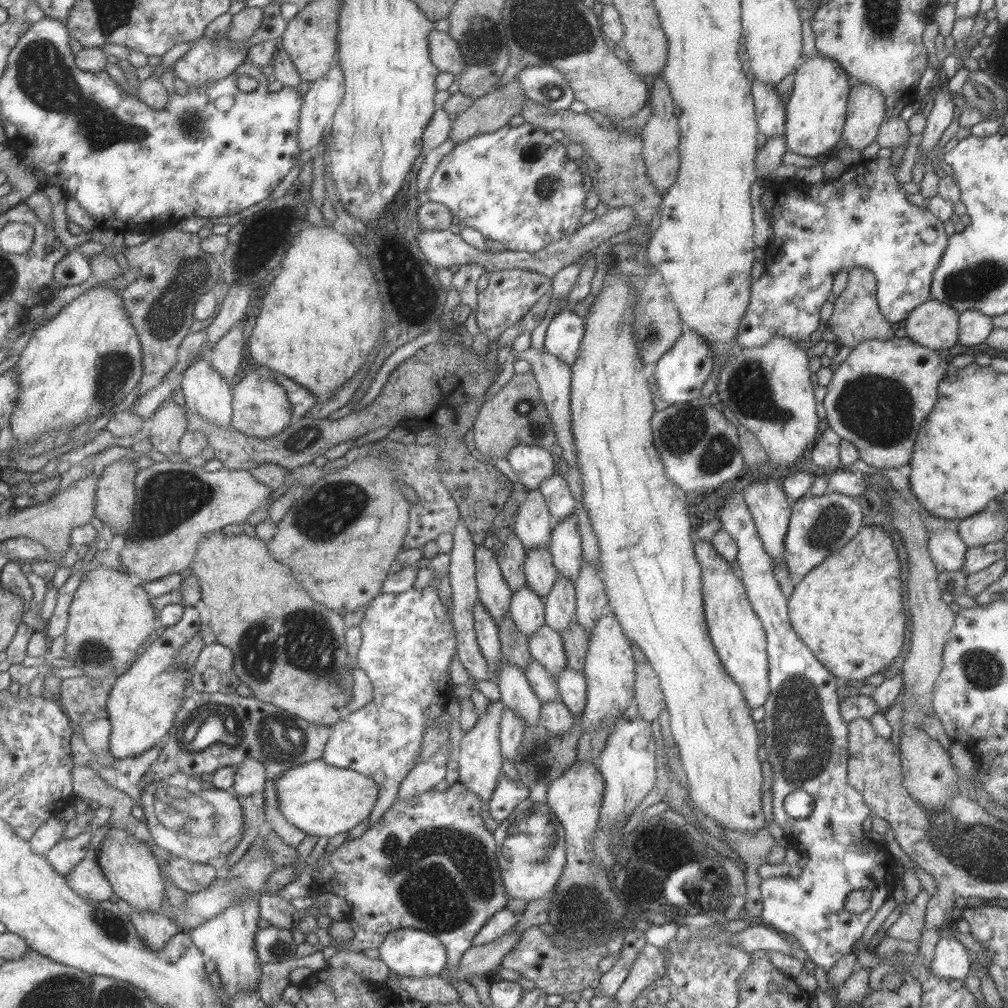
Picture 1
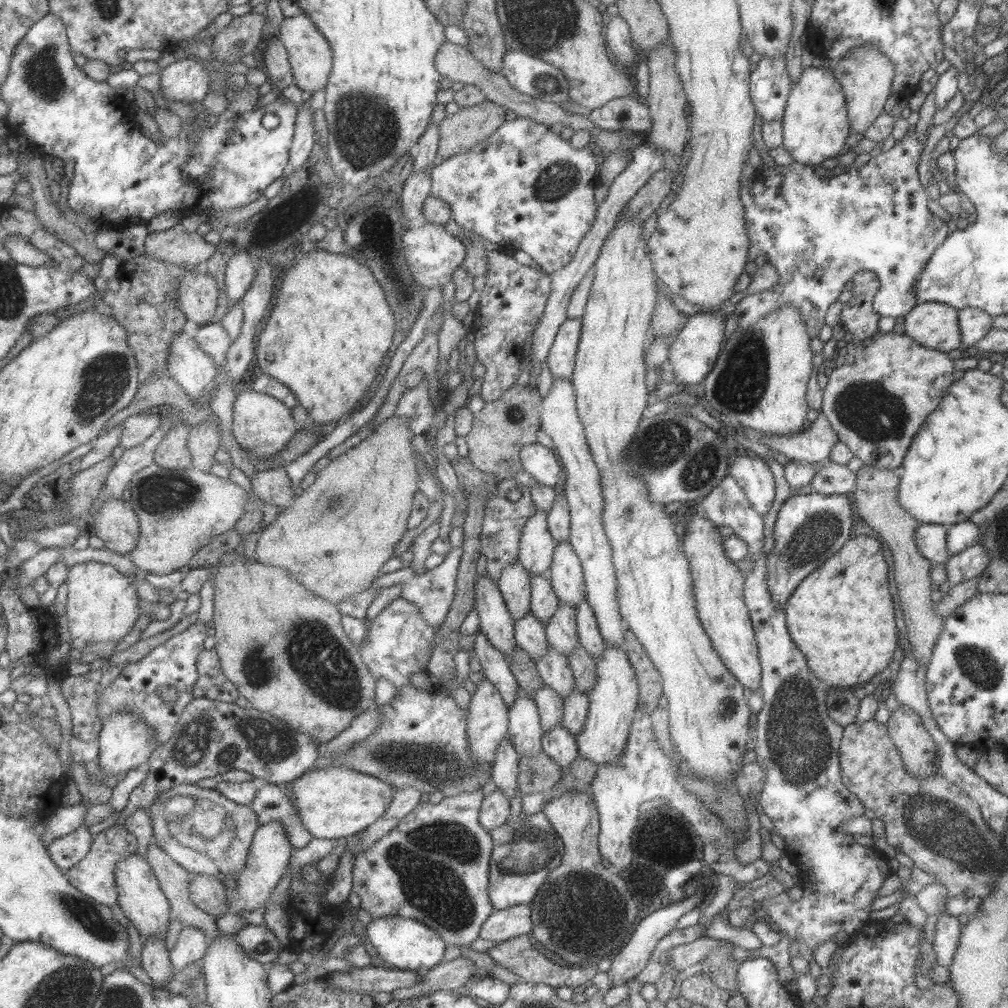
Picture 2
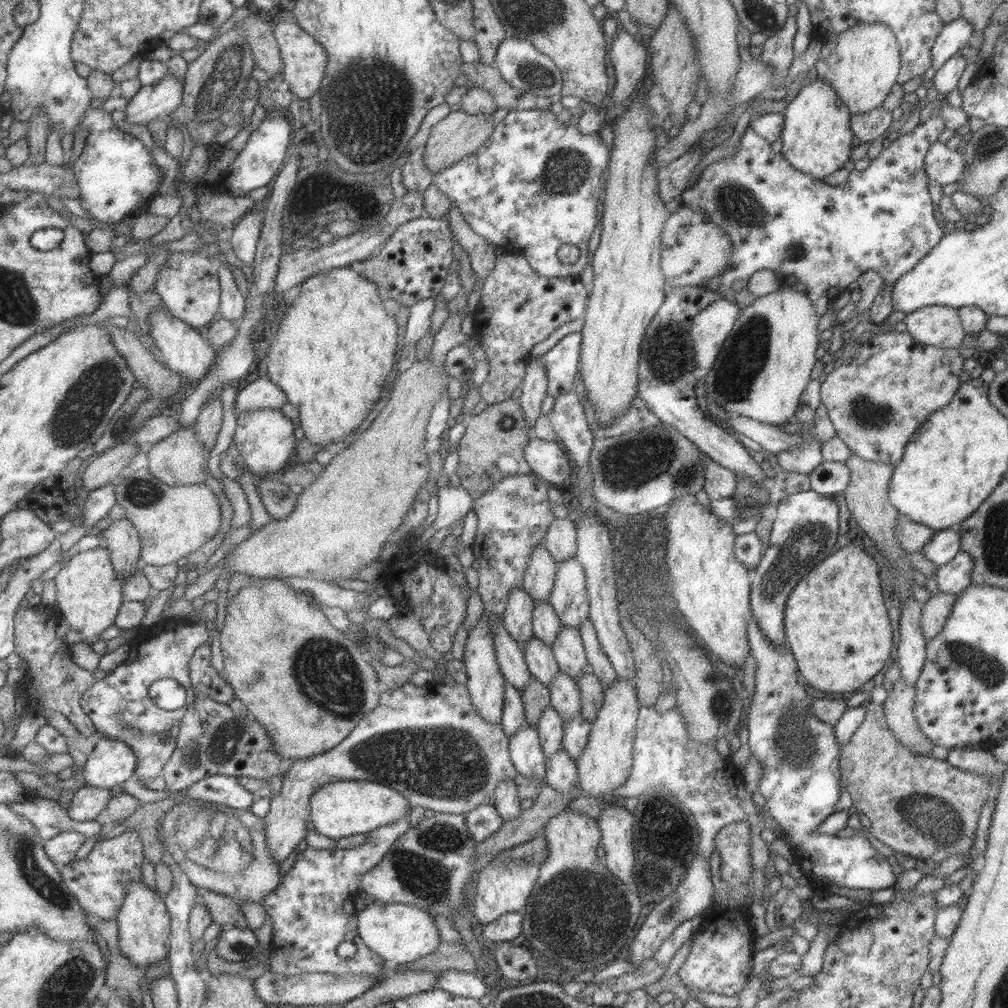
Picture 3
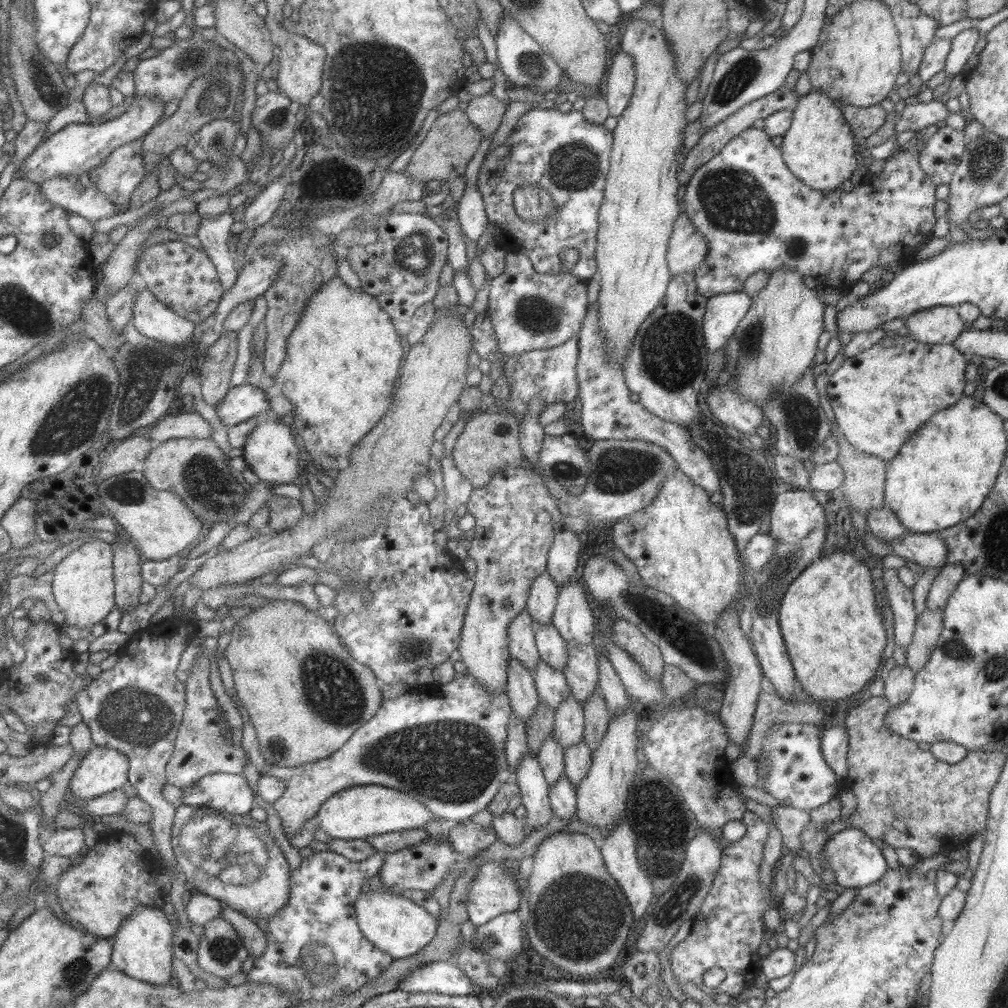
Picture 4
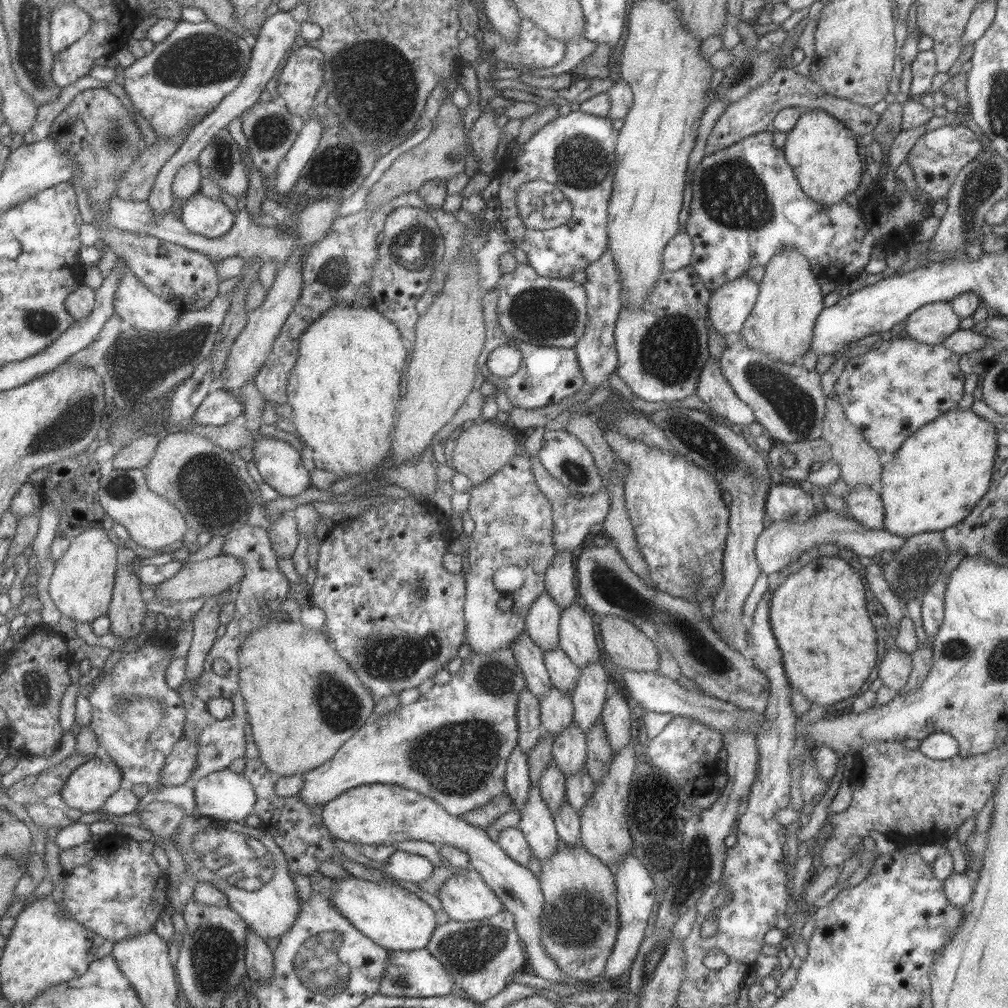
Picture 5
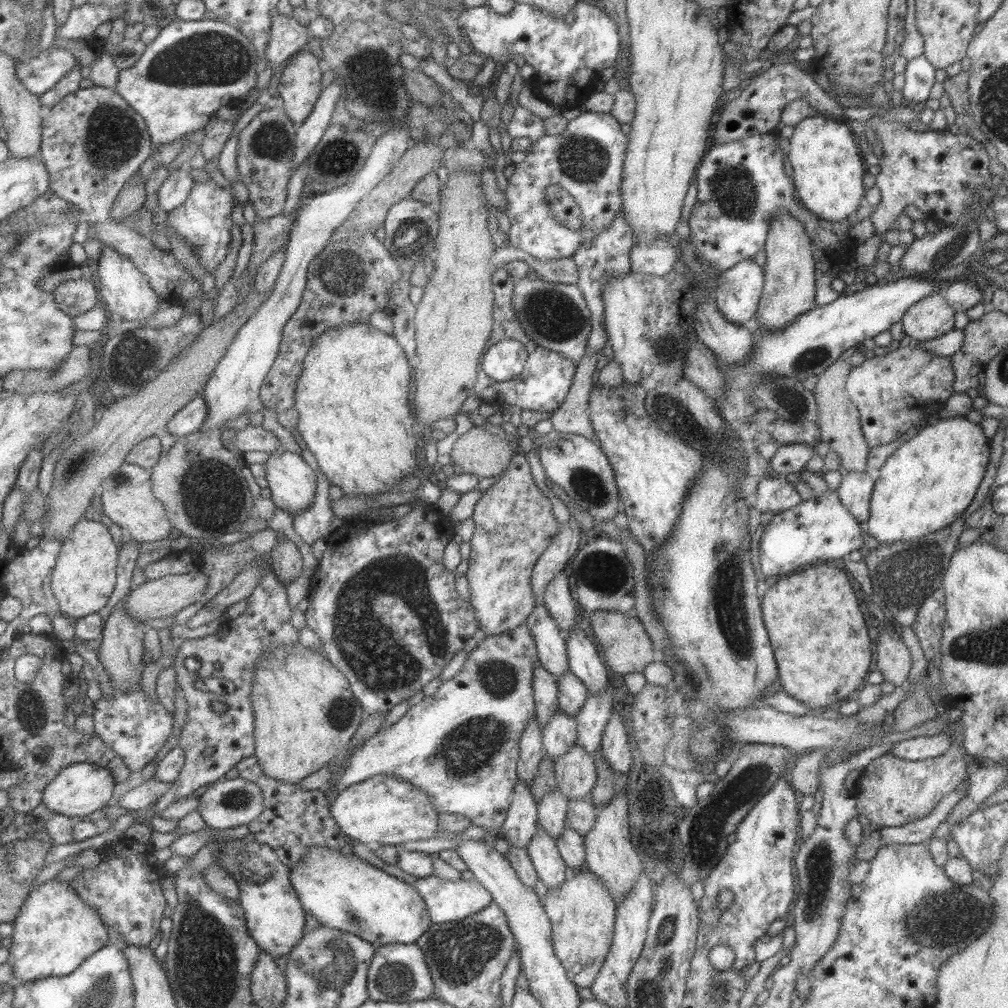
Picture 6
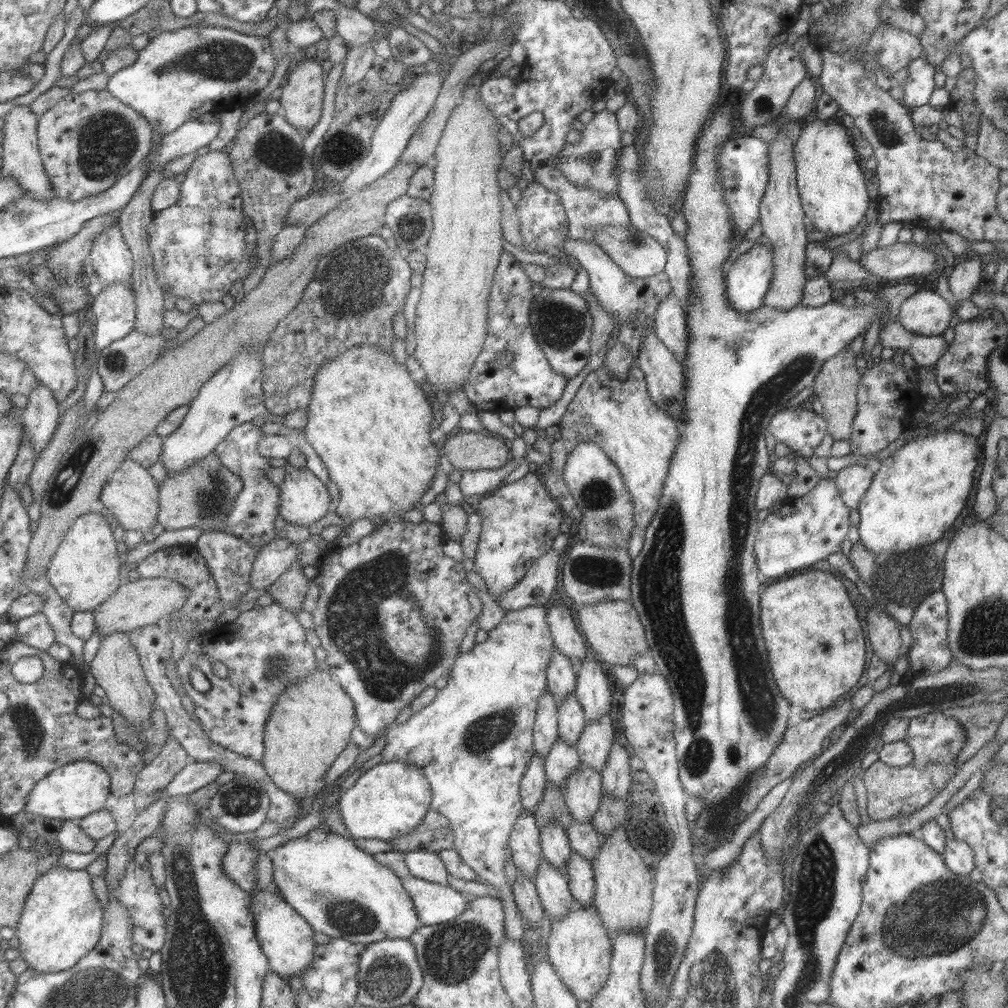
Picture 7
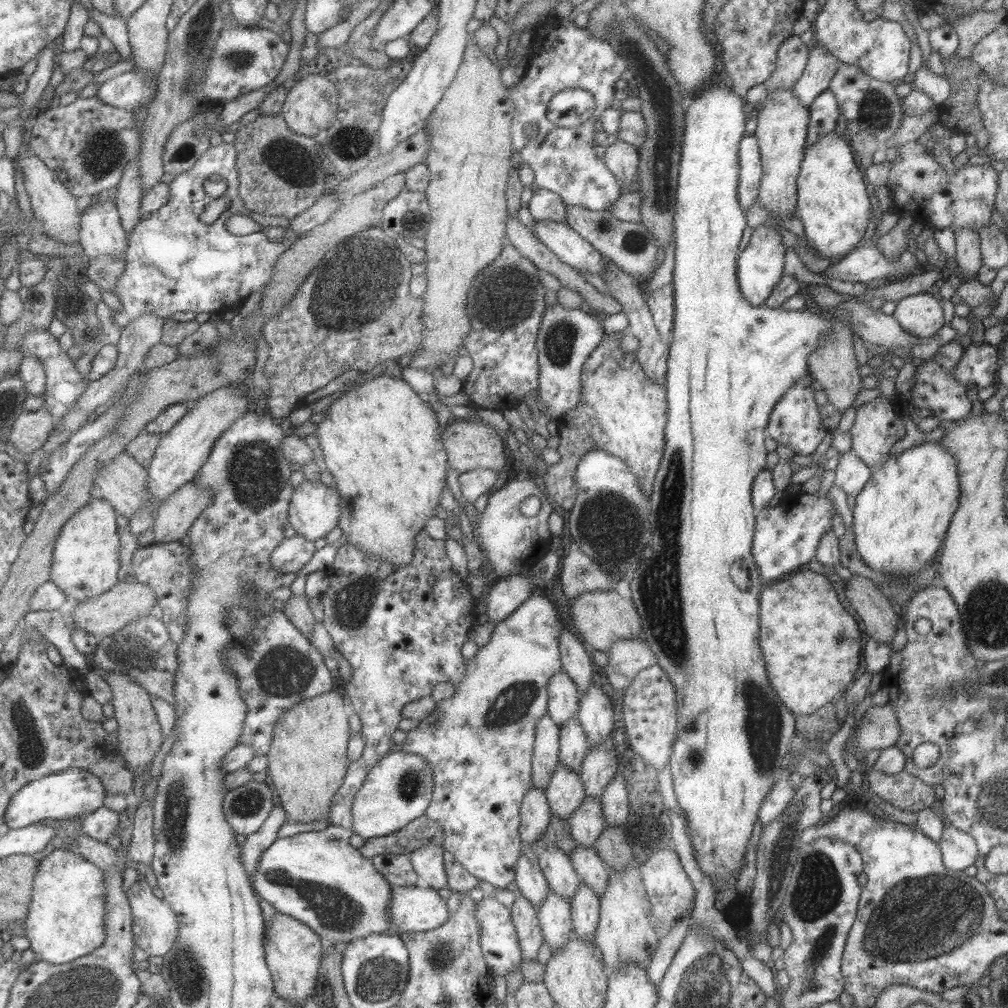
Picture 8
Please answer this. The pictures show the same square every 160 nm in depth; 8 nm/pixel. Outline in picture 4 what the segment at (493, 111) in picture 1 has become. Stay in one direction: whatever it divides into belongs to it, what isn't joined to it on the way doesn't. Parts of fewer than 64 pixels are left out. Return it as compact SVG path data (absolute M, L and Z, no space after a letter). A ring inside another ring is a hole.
M455 108L442 113L434 120L423 140L418 141L417 147L411 152L408 162L400 172L421 182L433 179L449 182L464 172L467 162L481 144L481 140L482 134L469 122L464 111Z

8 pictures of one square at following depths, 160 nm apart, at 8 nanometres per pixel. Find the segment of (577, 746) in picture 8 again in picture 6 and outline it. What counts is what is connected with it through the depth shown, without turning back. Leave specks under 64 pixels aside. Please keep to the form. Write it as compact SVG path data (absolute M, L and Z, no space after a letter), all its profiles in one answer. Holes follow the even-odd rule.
M570 672L557 678L556 685L558 688L558 710L574 718L588 697L588 690Z

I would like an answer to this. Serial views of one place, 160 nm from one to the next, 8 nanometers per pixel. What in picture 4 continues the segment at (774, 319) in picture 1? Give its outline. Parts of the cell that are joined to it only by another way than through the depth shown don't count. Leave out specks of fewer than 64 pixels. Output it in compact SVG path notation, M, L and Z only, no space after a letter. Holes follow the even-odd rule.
M934 124L926 126L919 131L919 139L915 142L909 140L903 147L898 148L900 150L895 157L887 157L885 159L883 169L877 173L873 173L873 182L871 184L871 178L869 182L857 183L852 185L851 191L843 191L841 189L830 190L829 192L821 192L820 190L813 190L808 186L805 186L798 178L795 178L791 171L785 166L782 159L782 152L779 147L773 146L770 141L769 134L763 129L757 129L754 127L746 128L735 136L731 137L731 140L727 141L727 144L721 148L721 150L713 155L705 164L702 164L692 172L692 175L688 178L685 186L683 186L680 192L680 205L681 210L688 218L690 224L693 225L694 230L705 239L708 253L705 255L703 262L697 267L694 273L694 280L697 292L707 298L717 296L717 294L727 294L729 292L741 292L743 291L743 283L746 278L757 270L765 270L770 273L781 267L789 267L795 269L801 277L810 276L815 280L815 284L825 287L840 287L844 281L852 282L859 281L862 278L862 274L867 272L871 267L881 267L883 270L887 268L892 273L897 273L899 266L901 266L901 258L907 260L909 256L916 259L916 253L920 246L931 241L932 228L935 222L935 216L933 215L933 207L936 201L935 199L935 187L926 176L925 173L919 168L918 165L918 150L924 145L924 142L937 130Z

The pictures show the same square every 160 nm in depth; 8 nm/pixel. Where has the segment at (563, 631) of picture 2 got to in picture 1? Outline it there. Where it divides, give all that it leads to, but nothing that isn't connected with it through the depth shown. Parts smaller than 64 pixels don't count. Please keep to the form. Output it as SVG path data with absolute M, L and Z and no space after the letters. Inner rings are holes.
M557 576L543 601L544 624L557 633L563 632L574 621L576 594L573 580Z

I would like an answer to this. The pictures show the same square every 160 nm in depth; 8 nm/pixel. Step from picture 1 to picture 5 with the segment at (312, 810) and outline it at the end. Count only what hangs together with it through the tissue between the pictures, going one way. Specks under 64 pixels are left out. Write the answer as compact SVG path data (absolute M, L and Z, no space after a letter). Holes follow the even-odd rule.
M375 783L345 790L333 801L324 804L321 816L323 825L331 836L353 845L391 845L407 840L421 840L437 847L451 846L465 853L470 868L481 875L483 882L497 897L503 909L513 915L515 930L526 954L525 969L547 982L563 985L572 983L559 970L557 963L553 962L541 944L539 915L544 902L539 879L526 866L517 864L503 853L499 846L488 838L485 830L450 816L431 798L393 784Z

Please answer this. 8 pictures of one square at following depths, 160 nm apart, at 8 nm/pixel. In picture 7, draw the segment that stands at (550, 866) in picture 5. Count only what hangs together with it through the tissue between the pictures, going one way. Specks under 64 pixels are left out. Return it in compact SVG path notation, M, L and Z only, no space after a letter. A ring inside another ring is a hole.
M573 906L573 910L567 911L565 917L551 921L549 937L547 939L547 957L553 972L559 977L559 980L566 986L567 990L577 1000L590 1000L601 990L608 977L613 938L606 932L605 927L599 919L599 913L593 906L587 909Z

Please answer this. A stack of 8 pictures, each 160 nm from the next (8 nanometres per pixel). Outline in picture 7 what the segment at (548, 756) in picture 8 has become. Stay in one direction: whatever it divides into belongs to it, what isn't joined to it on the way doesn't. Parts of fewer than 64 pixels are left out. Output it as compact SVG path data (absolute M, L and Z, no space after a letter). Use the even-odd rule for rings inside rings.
M544 690L537 705L532 730L532 745L539 759L545 759L558 739L557 711L558 698Z

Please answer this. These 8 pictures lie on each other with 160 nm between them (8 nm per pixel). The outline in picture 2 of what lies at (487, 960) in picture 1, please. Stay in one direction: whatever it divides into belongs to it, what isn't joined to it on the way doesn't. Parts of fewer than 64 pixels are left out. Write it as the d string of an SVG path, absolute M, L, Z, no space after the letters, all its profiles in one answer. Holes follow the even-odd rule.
M462 956L437 963L429 970L421 972L420 979L407 988L396 988L389 992L391 1000L403 1003L408 999L428 995L436 990L455 990L477 975L476 966L472 960Z

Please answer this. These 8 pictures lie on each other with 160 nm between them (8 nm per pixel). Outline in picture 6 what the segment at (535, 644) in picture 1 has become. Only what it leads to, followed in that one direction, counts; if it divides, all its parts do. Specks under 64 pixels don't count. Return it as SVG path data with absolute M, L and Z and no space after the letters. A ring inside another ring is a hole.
M574 744L554 762L554 778L559 792L568 802L585 799L597 779L595 763L589 754Z

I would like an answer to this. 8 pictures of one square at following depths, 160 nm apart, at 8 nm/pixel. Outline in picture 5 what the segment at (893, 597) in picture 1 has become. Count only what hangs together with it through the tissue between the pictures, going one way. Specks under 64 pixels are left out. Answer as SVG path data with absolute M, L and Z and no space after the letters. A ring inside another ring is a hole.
M820 556L819 558L811 560L801 568L791 569L785 572L784 577L781 579L781 584L770 594L768 600L769 624L778 649L781 651L781 660L785 676L791 688L801 693L810 703L813 702L816 705L826 707L855 695L855 692L863 686L863 682L865 682L865 679L869 676L869 672L871 672L871 669L875 666L875 658L877 658L877 654L875 653L875 632L873 632L873 626L871 626L871 622L869 622L869 618L867 618L865 594L863 594L863 592L865 592L865 590L863 590L861 578L859 578L859 573L857 569L855 569L854 564L849 560L842 560L838 556L829 556L829 558Z

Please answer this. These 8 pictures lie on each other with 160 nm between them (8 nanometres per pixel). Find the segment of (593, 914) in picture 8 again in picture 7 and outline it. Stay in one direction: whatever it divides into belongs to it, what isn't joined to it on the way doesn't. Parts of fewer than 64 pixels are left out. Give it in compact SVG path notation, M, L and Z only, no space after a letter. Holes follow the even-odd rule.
M571 851L566 862L565 875L575 907L587 909L593 903L592 897L595 890L592 864Z

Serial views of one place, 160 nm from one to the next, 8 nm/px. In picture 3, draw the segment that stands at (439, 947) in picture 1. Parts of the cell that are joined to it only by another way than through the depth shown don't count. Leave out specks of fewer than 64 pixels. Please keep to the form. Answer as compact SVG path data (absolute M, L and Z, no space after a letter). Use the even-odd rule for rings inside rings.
M373 902L369 906L359 906L356 914L356 929L359 938L375 954L391 965L405 964L429 954L440 941L435 920L415 906L407 904L383 904Z

